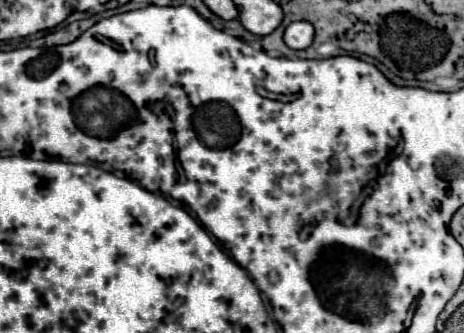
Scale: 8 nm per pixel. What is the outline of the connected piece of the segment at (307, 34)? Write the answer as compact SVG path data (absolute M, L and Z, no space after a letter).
M295 21L285 29L285 43L291 49L307 49L313 43L315 37L315 27L309 21Z

